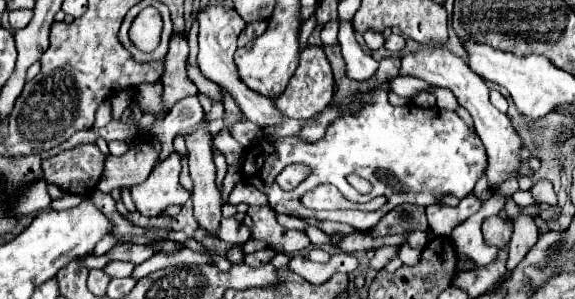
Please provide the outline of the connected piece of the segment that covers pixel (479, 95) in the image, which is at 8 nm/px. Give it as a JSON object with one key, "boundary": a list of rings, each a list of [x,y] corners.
{"boundary":[[[427,46],[427,48],[423,48],[423,50],[415,52],[415,54],[401,56],[399,76],[415,76],[415,78],[425,80],[427,84],[443,86],[443,88],[451,88],[453,90],[453,94],[457,96],[459,104],[473,116],[477,136],[485,144],[485,150],[487,150],[487,156],[489,156],[487,178],[489,178],[489,186],[491,188],[497,188],[507,176],[517,176],[519,164],[521,164],[521,158],[519,158],[521,142],[519,142],[517,134],[513,132],[509,118],[505,114],[501,114],[489,102],[489,88],[487,88],[487,84],[459,56],[451,54],[443,46]]]}

